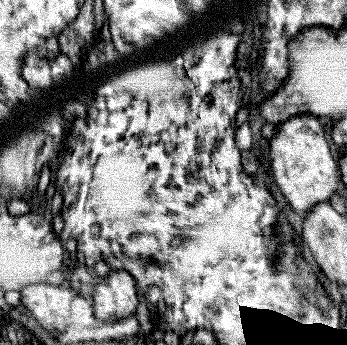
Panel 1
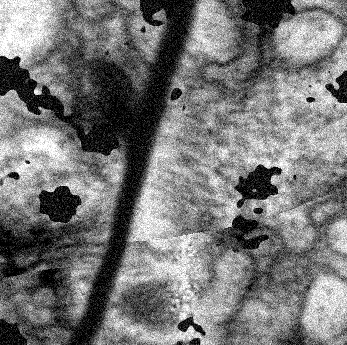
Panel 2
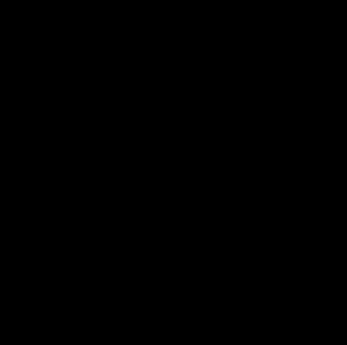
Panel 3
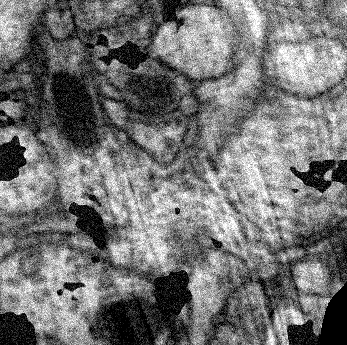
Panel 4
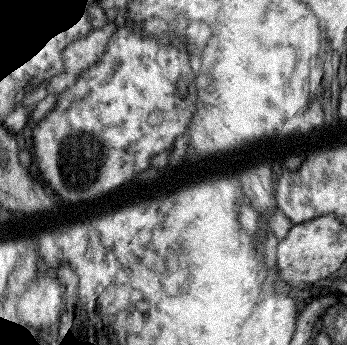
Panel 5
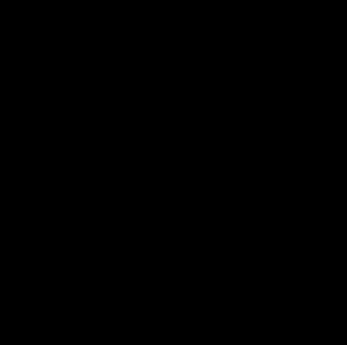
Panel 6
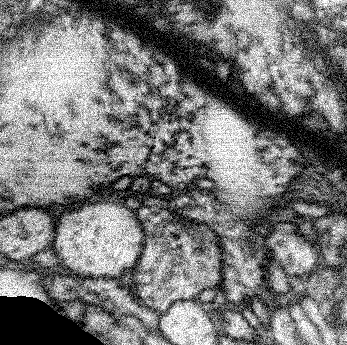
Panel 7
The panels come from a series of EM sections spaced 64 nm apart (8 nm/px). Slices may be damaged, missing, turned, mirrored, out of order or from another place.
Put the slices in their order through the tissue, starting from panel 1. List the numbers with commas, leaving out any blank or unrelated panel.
1, 7, 5, 2, 4

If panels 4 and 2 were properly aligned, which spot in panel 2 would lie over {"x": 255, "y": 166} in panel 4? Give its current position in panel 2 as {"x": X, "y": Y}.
{"x": 253, "y": 136}

